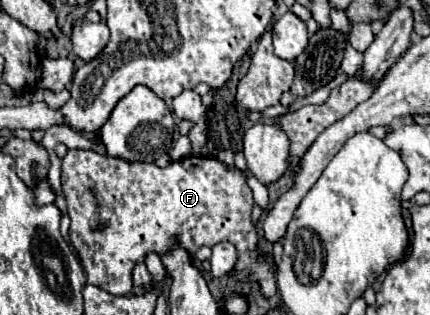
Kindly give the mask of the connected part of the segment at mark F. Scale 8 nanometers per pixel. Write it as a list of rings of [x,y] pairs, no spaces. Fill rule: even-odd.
[[[69,150],[63,158],[61,186],[71,216],[71,242],[79,250],[89,284],[113,296],[125,296],[133,286],[135,264],[143,262],[149,252],[165,256],[179,244],[193,258],[203,244],[231,242],[237,246],[235,280],[257,282],[265,298],[275,296],[273,264],[267,260],[259,264],[259,236],[251,222],[253,192],[243,170],[229,170],[215,156],[185,156],[159,168],[101,156],[93,150]],[[101,224],[105,228],[97,228]]]

